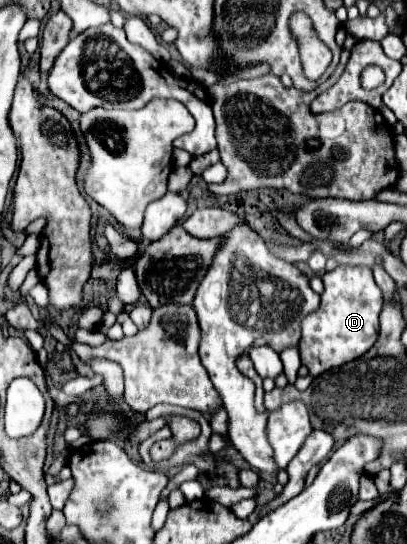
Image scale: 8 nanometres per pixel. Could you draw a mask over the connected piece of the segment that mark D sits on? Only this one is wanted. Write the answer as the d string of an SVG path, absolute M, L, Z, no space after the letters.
M337 266L325 272L321 280L325 284L321 306L303 320L303 336L299 342L301 362L309 368L311 376L319 376L329 368L343 366L363 356L377 340L377 316L383 304L383 292L367 266Z

